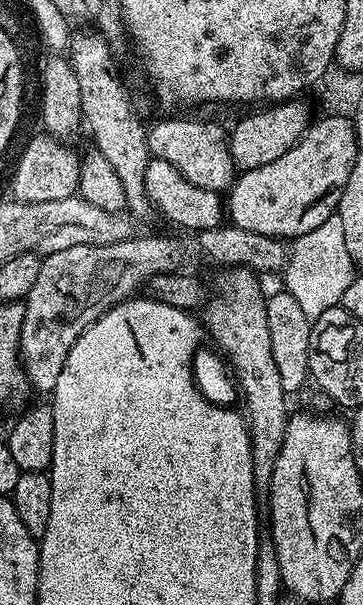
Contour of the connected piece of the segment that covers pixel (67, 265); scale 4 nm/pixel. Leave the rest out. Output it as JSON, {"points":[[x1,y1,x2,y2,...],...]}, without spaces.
{"points":[[130,238,103,246,80,244,43,257,40,276,24,300,24,324,20,328,18,352,28,382,30,378,36,389,53,392,72,344,97,318,142,289,132,273]]}

